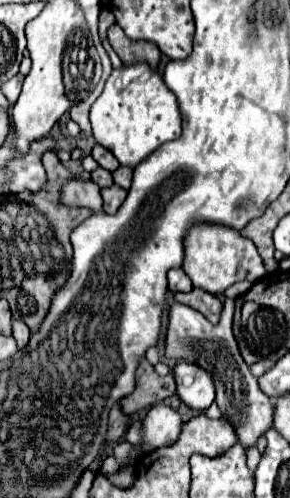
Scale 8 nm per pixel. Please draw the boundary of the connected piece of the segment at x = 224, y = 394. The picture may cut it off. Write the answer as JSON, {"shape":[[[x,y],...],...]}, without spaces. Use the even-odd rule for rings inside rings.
{"shape":[[[226,299],[226,307],[222,311],[222,321],[212,325],[202,313],[194,311],[186,305],[172,305],[170,323],[166,333],[166,357],[170,357],[170,347],[174,349],[174,359],[196,359],[198,365],[212,373],[216,383],[216,403],[222,409],[224,417],[234,425],[238,441],[244,447],[256,445],[256,439],[264,435],[272,427],[274,405],[270,397],[264,395],[258,387],[258,379],[252,375],[250,367],[244,363],[236,339],[232,335],[232,315],[234,315],[234,299]]]}

